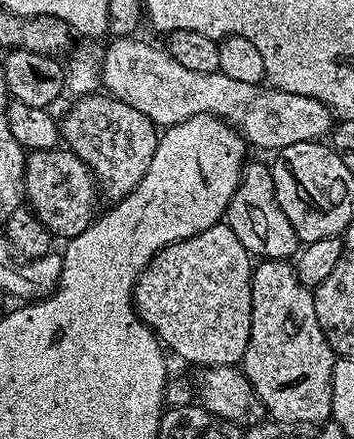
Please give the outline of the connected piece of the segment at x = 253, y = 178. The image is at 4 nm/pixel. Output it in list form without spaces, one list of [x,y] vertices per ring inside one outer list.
[[[252,161],[243,168],[242,178],[238,180],[236,191],[226,208],[225,224],[236,231],[236,239],[240,239],[240,243],[244,243],[244,247],[255,258],[267,261],[293,258],[299,252],[300,242],[292,223],[288,223],[288,215],[284,215],[276,199],[271,166],[267,162],[265,165],[262,161]]]

